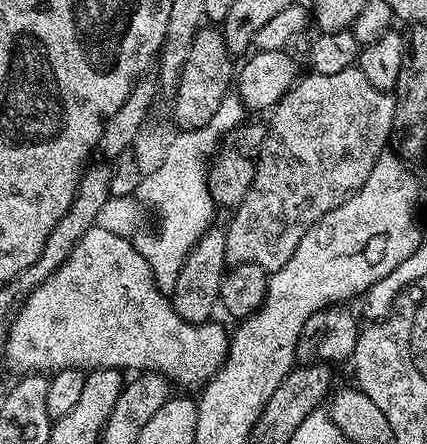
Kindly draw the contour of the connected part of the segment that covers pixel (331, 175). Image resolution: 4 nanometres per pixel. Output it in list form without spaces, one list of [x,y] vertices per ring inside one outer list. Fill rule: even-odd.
[[[359,65],[346,68],[342,72],[334,72],[334,76],[322,76],[315,72],[301,77],[296,85],[285,92],[270,111],[264,131],[264,143],[256,156],[256,171],[242,201],[234,207],[232,219],[224,230],[226,236],[225,259],[229,263],[249,262],[258,264],[266,271],[282,268],[290,256],[294,256],[294,248],[298,248],[298,240],[306,236],[306,232],[326,212],[338,208],[362,184],[366,184],[366,176],[370,176],[370,168],[385,153],[392,133],[394,108],[396,99],[387,90],[374,88],[366,76],[362,76]]]

